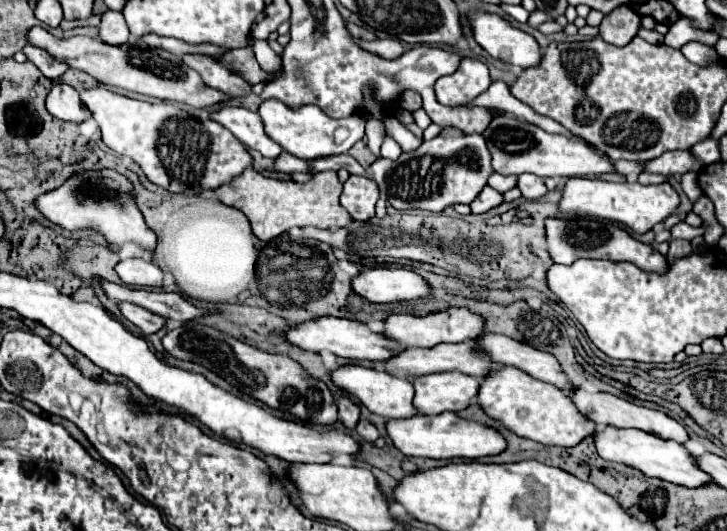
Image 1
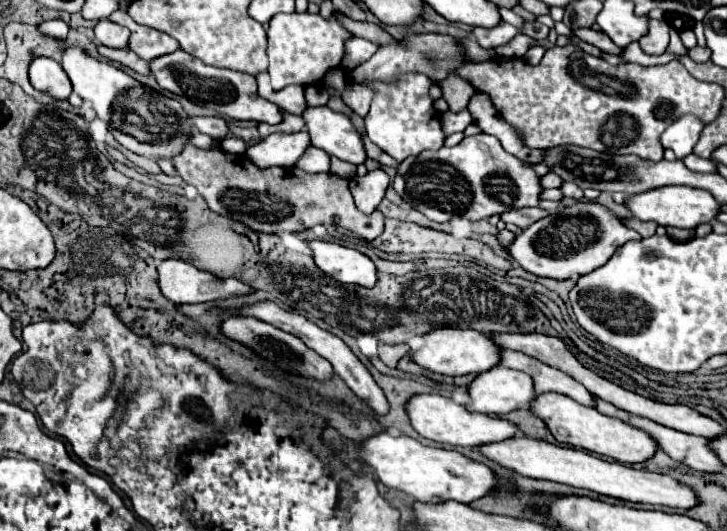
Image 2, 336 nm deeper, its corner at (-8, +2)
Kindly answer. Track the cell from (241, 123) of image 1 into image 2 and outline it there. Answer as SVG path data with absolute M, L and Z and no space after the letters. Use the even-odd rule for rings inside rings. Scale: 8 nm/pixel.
M306 131L294 135L270 135L270 139L248 147L246 155L254 159L258 167L294 167L310 145L310 135Z

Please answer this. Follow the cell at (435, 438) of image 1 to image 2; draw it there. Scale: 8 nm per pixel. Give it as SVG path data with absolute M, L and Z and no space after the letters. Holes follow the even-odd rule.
M518 435L518 439L506 439L506 443L492 443L490 447L480 447L480 453L520 475L534 477L534 479L548 479L548 481L564 483L578 489L588 489L612 499L622 499L622 501L642 503L642 505L664 505L672 509L692 509L700 503L692 487L686 487L668 475L634 469L622 463L610 463L580 449L560 447L554 443L528 439L522 435Z

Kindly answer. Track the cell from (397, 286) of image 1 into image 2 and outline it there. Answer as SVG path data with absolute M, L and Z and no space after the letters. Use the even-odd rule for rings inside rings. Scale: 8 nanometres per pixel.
M306 241L314 263L340 283L372 287L376 283L374 263L356 249L348 249L330 241Z

